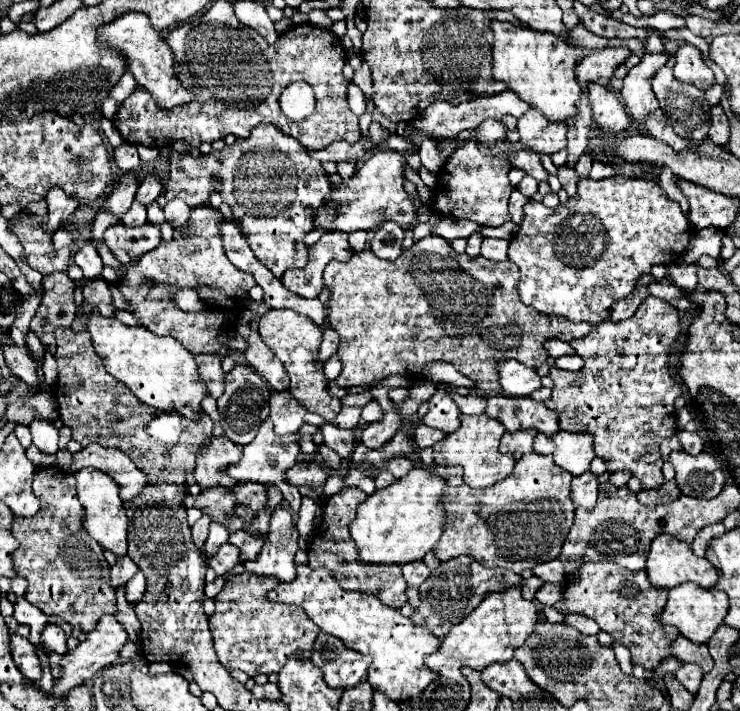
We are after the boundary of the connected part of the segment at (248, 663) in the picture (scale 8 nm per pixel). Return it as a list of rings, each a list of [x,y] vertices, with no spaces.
[[[242,573],[232,577],[216,597],[216,613],[210,617],[210,631],[220,663],[232,671],[240,669],[248,677],[258,673],[278,673],[290,657],[310,657],[320,629],[308,619],[302,607],[272,603],[264,597],[279,580],[274,576],[259,577]]]

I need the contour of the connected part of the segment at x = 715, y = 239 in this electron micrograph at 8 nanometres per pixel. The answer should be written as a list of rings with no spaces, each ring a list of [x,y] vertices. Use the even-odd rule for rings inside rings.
[[[700,229],[700,231],[692,231],[692,241],[682,257],[682,261],[686,263],[696,263],[702,255],[710,255],[714,259],[720,257],[720,239],[722,239],[722,231],[718,229]]]

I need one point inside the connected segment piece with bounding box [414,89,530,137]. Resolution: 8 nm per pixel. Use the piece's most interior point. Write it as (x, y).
(442, 119)

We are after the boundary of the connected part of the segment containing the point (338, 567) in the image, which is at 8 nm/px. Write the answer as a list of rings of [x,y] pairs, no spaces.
[[[344,487],[340,493],[336,493],[334,497],[330,497],[324,503],[324,515],[320,525],[314,531],[314,539],[310,543],[308,549],[308,557],[310,557],[310,565],[312,567],[326,567],[332,577],[336,577],[336,581],[340,583],[340,587],[344,591],[360,591],[360,593],[370,593],[376,595],[384,605],[388,607],[396,607],[400,609],[408,597],[406,597],[406,581],[402,577],[402,569],[400,565],[366,565],[358,561],[358,553],[356,553],[356,545],[350,537],[350,521],[356,515],[356,509],[362,501],[366,501],[366,493],[354,487]]]

